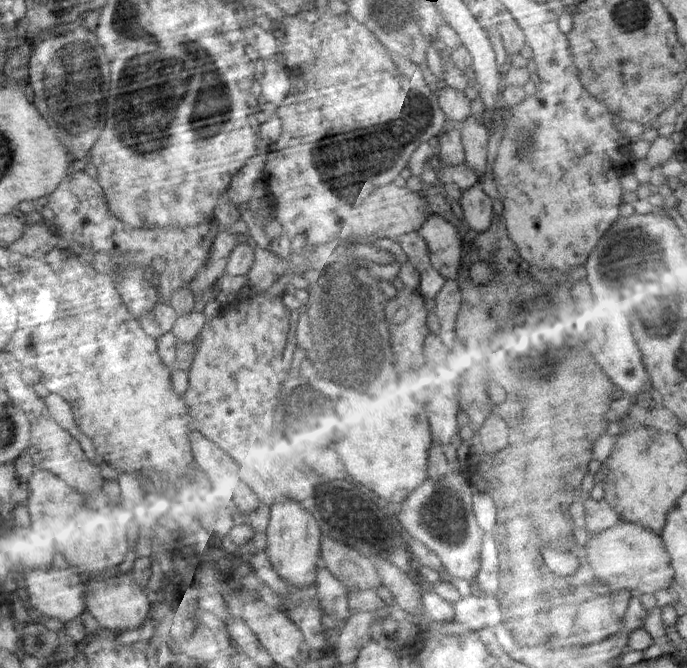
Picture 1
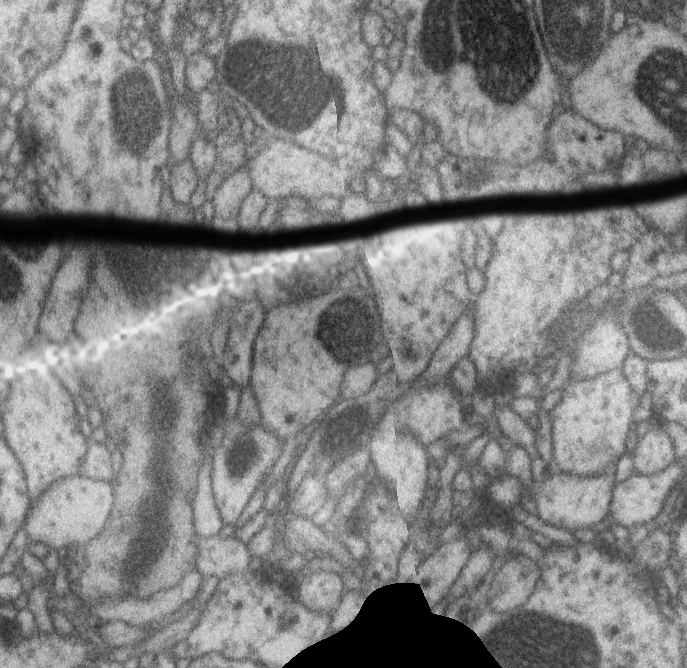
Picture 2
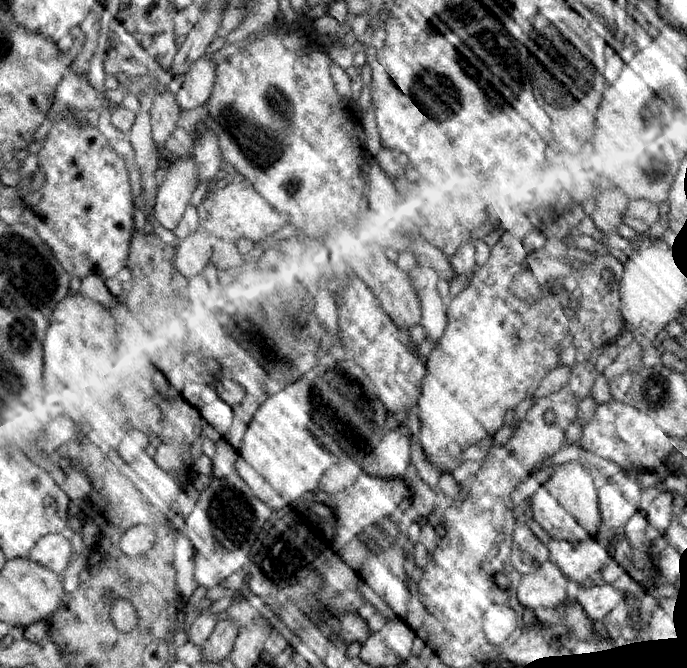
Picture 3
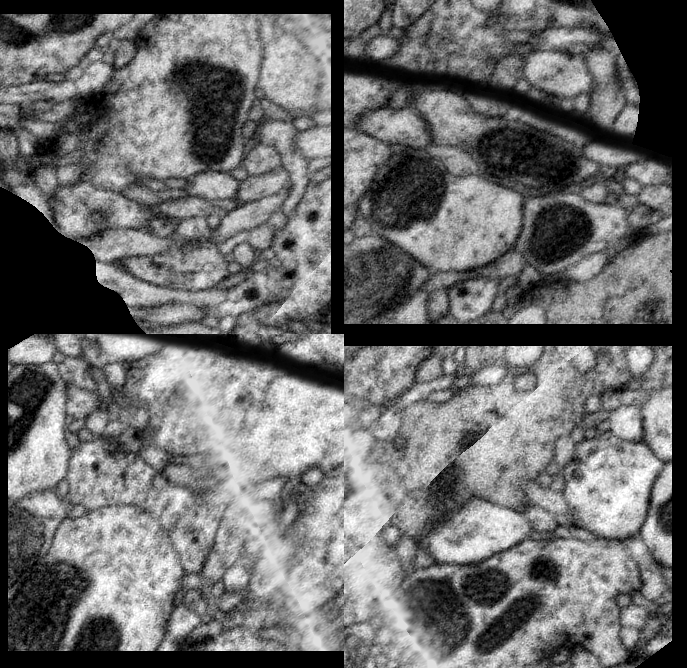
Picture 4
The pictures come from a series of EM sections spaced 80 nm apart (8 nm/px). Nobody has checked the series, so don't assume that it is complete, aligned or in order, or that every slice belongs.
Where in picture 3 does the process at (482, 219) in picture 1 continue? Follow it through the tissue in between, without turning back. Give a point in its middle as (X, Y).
(181, 178)

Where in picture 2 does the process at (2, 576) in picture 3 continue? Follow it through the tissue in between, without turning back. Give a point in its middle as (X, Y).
(72, 511)

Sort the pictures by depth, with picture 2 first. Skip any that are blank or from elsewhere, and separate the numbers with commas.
2, 1, 4, 3

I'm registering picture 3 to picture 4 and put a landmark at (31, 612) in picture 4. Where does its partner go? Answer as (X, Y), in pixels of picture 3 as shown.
(492, 54)

